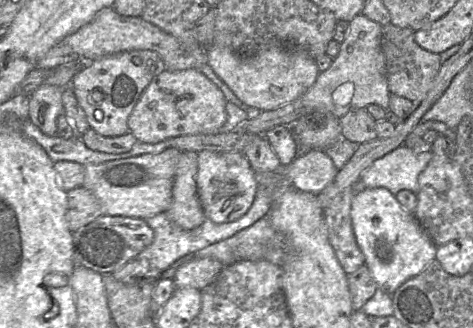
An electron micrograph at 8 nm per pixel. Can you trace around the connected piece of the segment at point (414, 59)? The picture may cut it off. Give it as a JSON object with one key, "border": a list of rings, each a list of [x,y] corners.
{"border":[[[391,23],[382,26],[381,46],[385,57],[386,76],[391,94],[409,99],[415,107],[426,98],[441,68],[439,54],[420,47],[414,38],[414,30],[400,28]]]}

